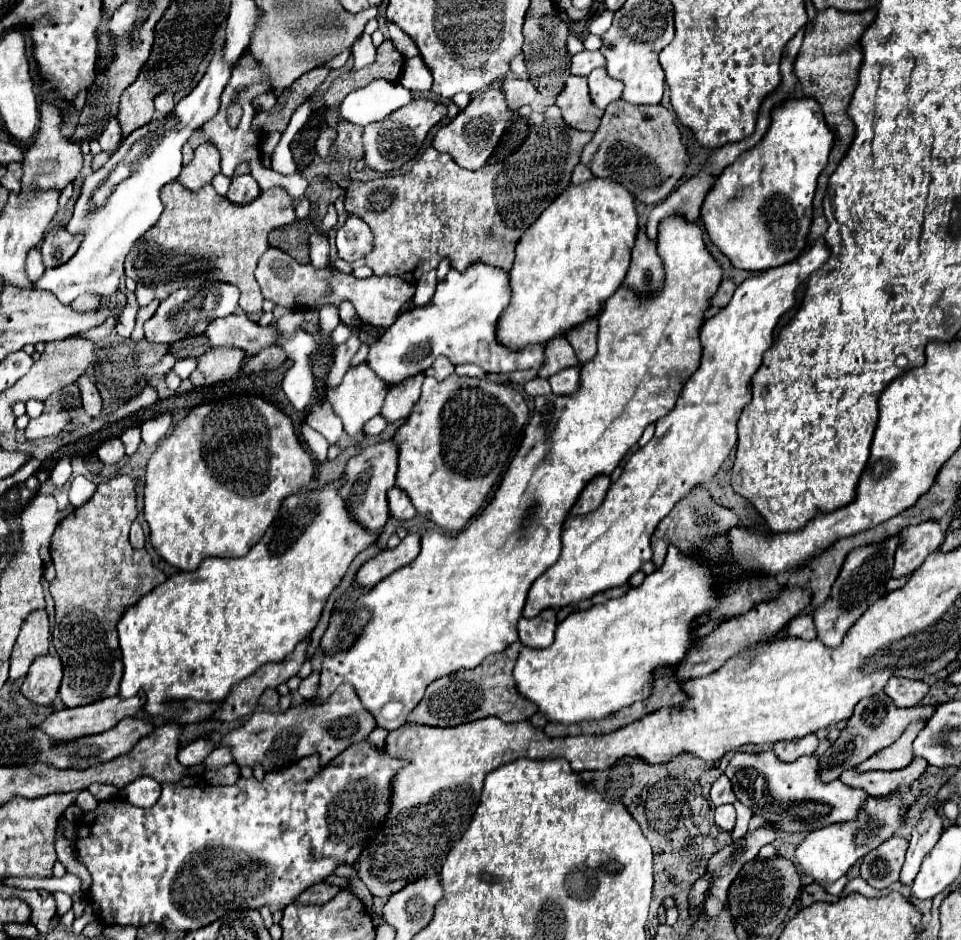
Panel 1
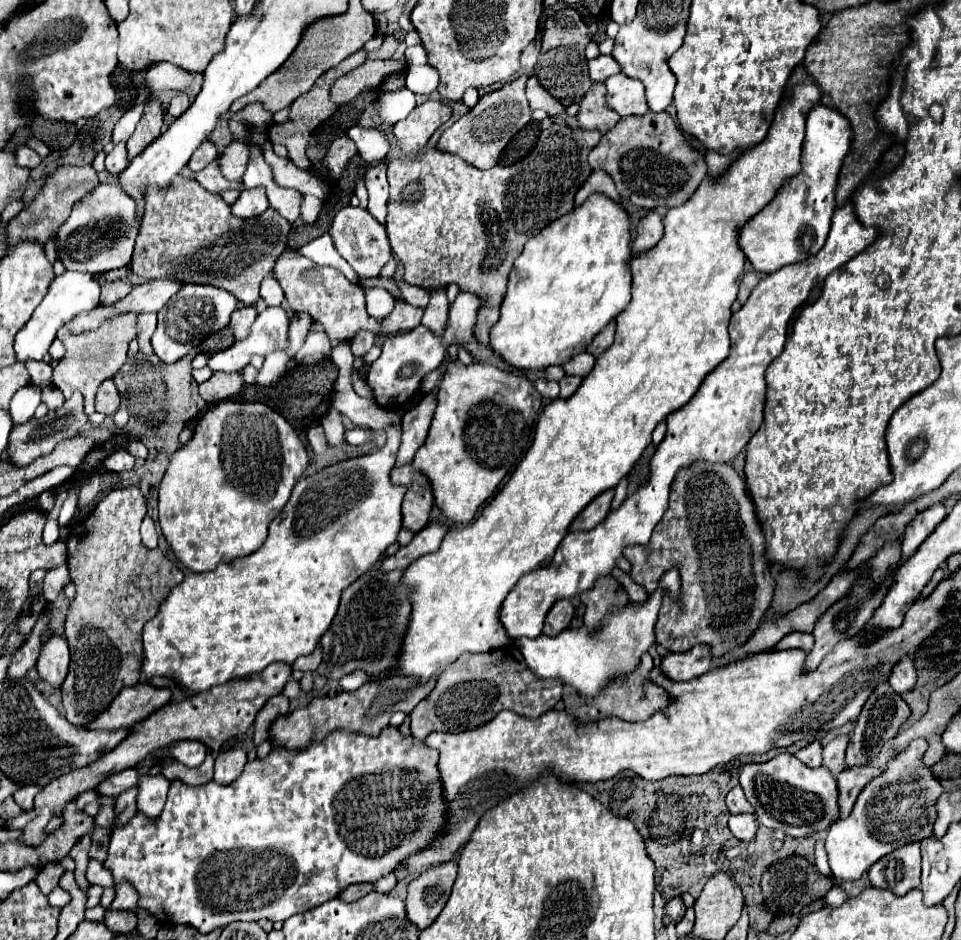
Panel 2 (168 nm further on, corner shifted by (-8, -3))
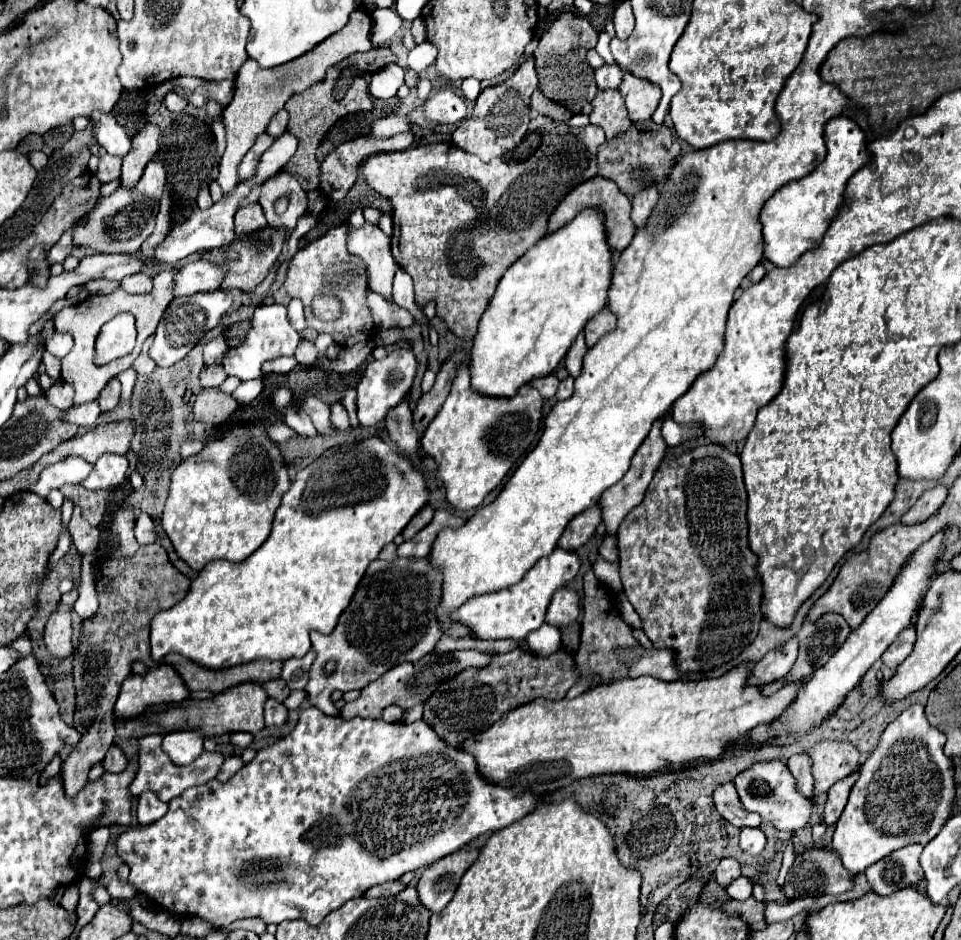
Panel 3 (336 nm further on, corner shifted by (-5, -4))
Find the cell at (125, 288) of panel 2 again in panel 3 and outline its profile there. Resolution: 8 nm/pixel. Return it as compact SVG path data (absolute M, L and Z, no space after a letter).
M135 273L121 281L121 289L127 293L145 293L151 291L151 277L147 273Z

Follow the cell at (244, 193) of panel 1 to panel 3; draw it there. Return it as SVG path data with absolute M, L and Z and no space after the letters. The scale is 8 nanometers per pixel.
M259 203L239 207L237 213L235 213L235 233L237 235L257 231L257 229L265 227L265 223L267 221L265 221L265 215L263 215L263 207Z

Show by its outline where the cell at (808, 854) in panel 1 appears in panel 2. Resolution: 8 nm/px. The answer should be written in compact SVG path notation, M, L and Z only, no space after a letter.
M924 738L912 740L900 754L888 760L886 770L878 778L868 782L850 816L836 820L830 826L826 836L826 852L836 880L858 880L874 862L892 850L932 836L936 802L944 788L932 774L932 768L922 764L926 750L928 742Z

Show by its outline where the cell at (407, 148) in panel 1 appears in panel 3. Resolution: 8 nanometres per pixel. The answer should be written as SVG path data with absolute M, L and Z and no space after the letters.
M453 89L437 91L423 103L423 113L427 121L433 121L437 125L459 123L465 117L465 109L465 101Z

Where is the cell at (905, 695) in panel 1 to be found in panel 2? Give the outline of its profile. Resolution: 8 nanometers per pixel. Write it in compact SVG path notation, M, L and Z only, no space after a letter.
M900 658L898 664L892 668L888 682L898 694L912 690L914 682L916 682L916 670L914 670L912 658Z

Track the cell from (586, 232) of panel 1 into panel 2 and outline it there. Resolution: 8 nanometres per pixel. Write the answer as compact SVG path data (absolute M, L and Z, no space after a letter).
M592 194L572 214L554 220L526 242L510 272L500 318L490 330L490 348L518 370L566 364L628 306L628 260L628 214L604 194Z

